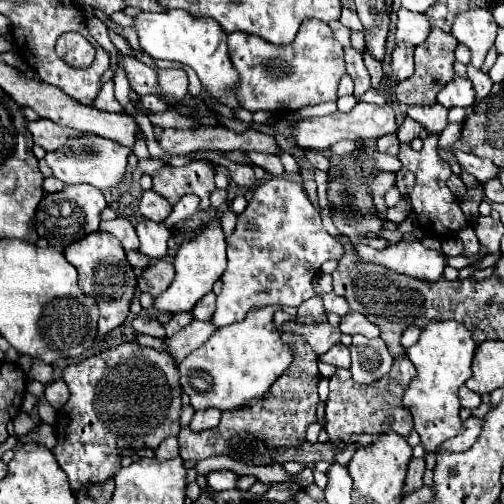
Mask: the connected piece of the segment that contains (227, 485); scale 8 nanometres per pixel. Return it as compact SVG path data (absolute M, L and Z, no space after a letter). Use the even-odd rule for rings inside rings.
M214 471L206 479L208 479L208 485L214 491L226 491L226 489L234 489L236 487L238 475L234 471Z

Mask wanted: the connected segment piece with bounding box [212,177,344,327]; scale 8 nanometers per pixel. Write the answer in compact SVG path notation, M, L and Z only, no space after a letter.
M272 177L254 189L246 211L238 215L238 227L242 229L234 229L226 239L228 267L222 275L224 287L216 299L216 313L212 315L216 327L242 321L250 309L264 305L298 307L306 299L316 297L312 277L324 261L342 259L344 255L342 243L326 233L302 183L286 177Z

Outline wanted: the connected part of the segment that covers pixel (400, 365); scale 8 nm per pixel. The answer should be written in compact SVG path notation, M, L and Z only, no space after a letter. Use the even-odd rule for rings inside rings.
M400 357L394 361L394 369L390 371L390 377L382 377L382 381L374 381L374 385L356 385L350 377L348 369L336 369L336 373L330 377L330 395L326 403L326 415L324 415L324 429L328 437L346 441L352 435L378 435L386 429L394 429L396 433L402 433L404 437L412 431L412 413L408 407L402 405L404 391L412 377L416 375L416 367L408 357Z

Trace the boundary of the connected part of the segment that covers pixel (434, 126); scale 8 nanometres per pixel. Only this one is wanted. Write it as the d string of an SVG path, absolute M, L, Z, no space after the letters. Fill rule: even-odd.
M442 105L408 107L408 117L418 121L428 133L442 133L448 125L448 109Z

